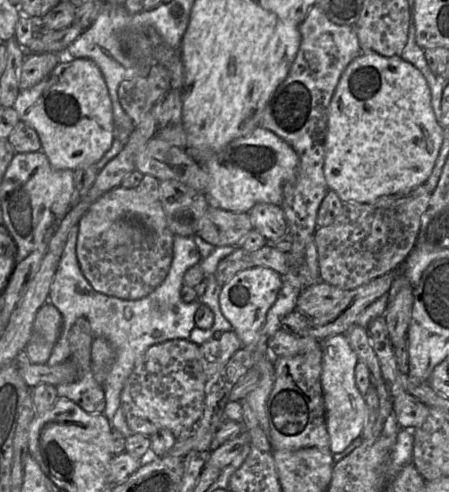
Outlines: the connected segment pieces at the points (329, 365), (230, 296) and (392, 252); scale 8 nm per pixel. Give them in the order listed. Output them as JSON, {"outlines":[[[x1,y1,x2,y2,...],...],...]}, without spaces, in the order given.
{"outlines":[[[337,334,321,341,323,358,320,383,323,392,326,428,329,434,329,451,332,455,342,453,361,435,366,403,355,383,355,367,358,358,351,348,346,334]],[[257,266,238,272,221,287,219,305,243,346,257,344,266,315,282,287,282,276,273,269]],[[422,184,408,192,383,196,374,202,343,203,341,212,335,220,325,227,317,227,314,233,320,280,349,291,402,265,416,245,421,217,429,205,431,196,431,191]]]}

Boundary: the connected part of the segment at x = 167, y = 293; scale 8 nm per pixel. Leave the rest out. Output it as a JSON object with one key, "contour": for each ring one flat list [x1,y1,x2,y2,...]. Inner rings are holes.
{"contour":[[74,224,68,234,63,253,52,280,48,303,55,306,62,315,63,326,47,361,54,366,71,357,69,333,75,321,83,317,89,324,93,338,106,339,113,348,114,360,103,384,105,390,105,409,103,415,112,422,121,406,121,392,125,381,132,373,137,359,152,345,172,339,189,339,195,325,195,313,202,305,198,300,187,303,181,298,181,288,185,272,200,264,202,258,193,237,174,235,173,260,165,280,148,296,123,300,97,292,83,275,76,254,79,224]]}

